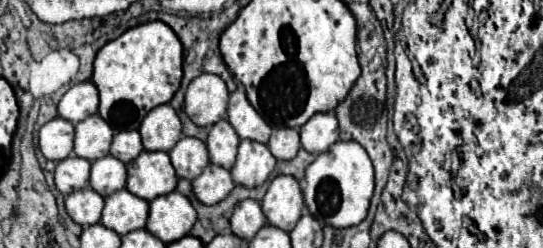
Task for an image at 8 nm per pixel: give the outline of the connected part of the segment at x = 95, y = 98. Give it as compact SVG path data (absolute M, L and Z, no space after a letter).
M81 82L69 88L57 104L59 116L77 124L87 116L93 116L99 108L99 94L93 82Z

